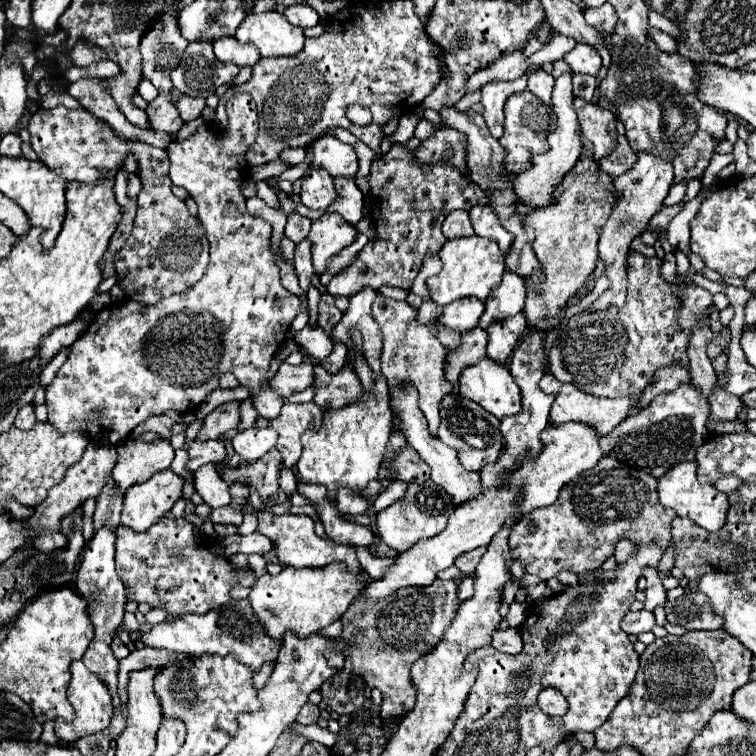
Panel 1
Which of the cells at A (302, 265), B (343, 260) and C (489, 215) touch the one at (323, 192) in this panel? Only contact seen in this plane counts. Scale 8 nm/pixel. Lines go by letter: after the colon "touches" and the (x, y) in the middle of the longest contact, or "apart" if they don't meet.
A: apart
B: apart
C: apart

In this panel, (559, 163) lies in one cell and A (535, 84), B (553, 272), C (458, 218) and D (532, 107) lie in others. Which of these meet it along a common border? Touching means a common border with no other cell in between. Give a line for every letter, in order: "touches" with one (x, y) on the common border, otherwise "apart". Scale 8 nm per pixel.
A: touches (552, 91)
B: touches (555, 186)
C: apart
D: touches (546, 142)

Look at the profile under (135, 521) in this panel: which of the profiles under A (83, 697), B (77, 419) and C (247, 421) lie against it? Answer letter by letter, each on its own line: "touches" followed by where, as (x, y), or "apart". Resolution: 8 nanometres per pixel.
A: apart
B: apart
C: apart

